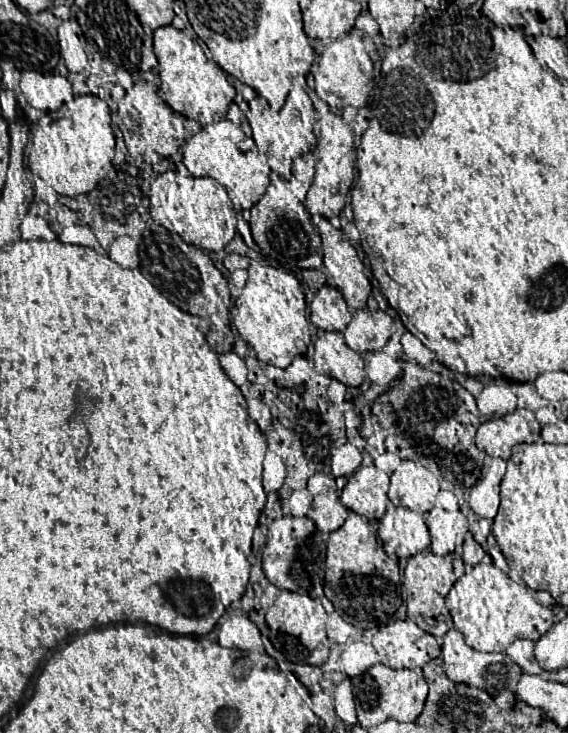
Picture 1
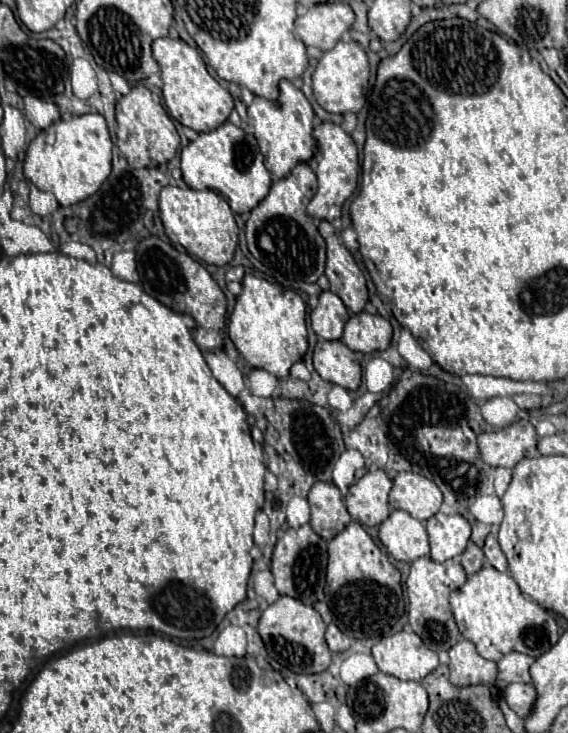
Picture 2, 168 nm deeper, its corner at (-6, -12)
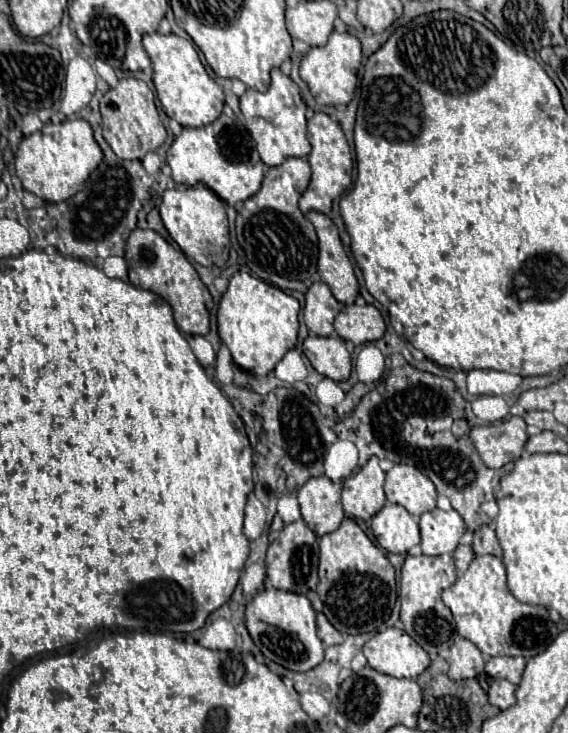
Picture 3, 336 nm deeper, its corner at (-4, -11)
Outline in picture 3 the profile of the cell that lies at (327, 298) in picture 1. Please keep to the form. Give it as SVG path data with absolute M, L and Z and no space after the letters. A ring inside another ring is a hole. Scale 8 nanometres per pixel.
M314 283L306 293L304 323L320 337L334 333L334 319L340 313L340 303L334 299L326 283Z

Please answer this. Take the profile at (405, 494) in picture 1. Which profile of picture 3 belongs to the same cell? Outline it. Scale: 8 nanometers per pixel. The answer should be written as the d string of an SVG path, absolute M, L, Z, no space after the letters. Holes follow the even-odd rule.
M394 465L392 471L386 473L384 491L390 503L402 505L408 513L416 517L436 507L434 483L410 465Z

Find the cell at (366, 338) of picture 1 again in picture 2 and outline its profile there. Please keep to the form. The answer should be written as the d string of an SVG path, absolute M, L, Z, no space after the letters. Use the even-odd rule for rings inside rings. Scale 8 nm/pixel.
M358 312L352 314L344 326L342 342L362 354L372 354L378 350L386 350L392 340L392 326L380 314Z

